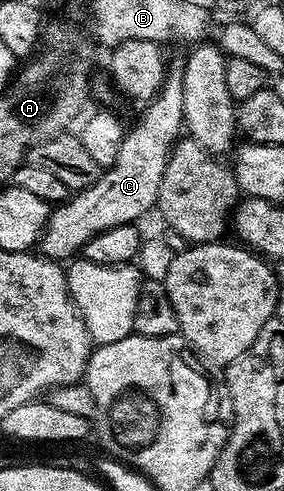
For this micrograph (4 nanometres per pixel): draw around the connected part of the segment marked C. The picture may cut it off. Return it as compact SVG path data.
M175 65L167 72L167 80L158 95L142 108L139 120L130 125L119 143L117 161L100 174L99 180L84 191L74 192L48 214L47 227L39 236L38 250L48 259L67 261L78 256L83 246L105 229L126 223L138 224L139 218L159 202L161 177L167 159L184 130L181 105L182 66Z

